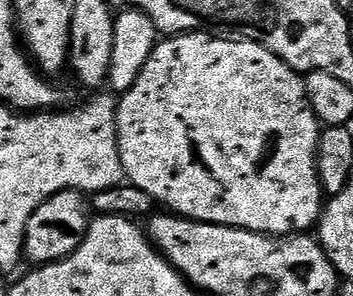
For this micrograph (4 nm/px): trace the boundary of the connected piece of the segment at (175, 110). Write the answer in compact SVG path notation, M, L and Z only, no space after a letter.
M187 32L162 39L151 58L147 58L147 66L143 66L143 74L139 74L135 86L131 86L131 90L120 97L117 106L119 158L123 162L125 178L130 185L146 191L158 205L166 204L170 213L185 216L188 220L242 228L248 232L262 232L265 236L278 238L308 233L309 227L312 224L314 227L321 219L323 193L317 177L318 135L319 121L309 105L302 73L287 66L262 44L236 38L218 38L207 32Z

